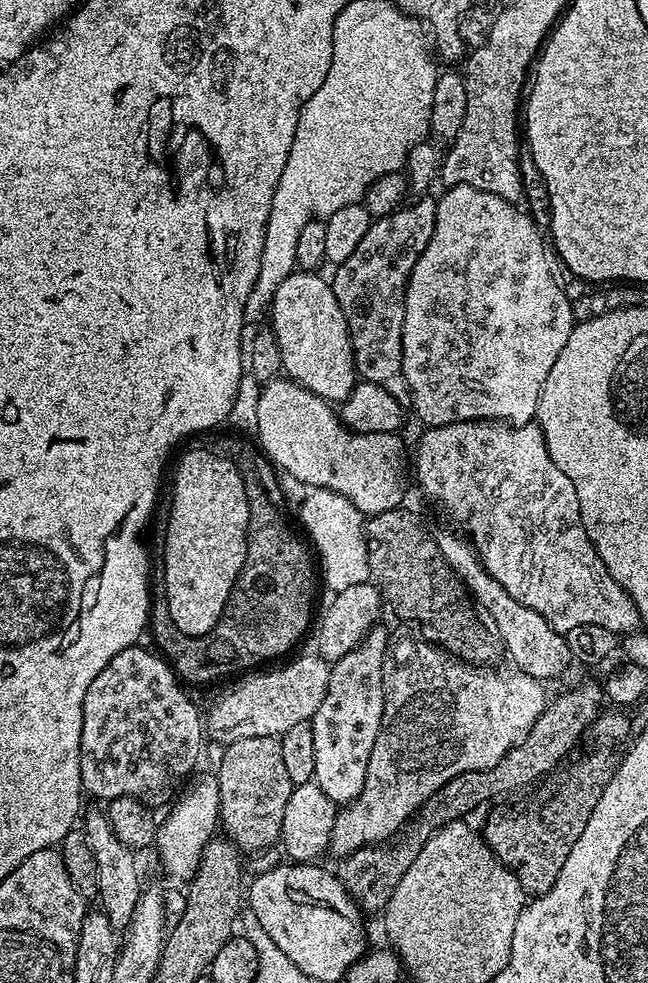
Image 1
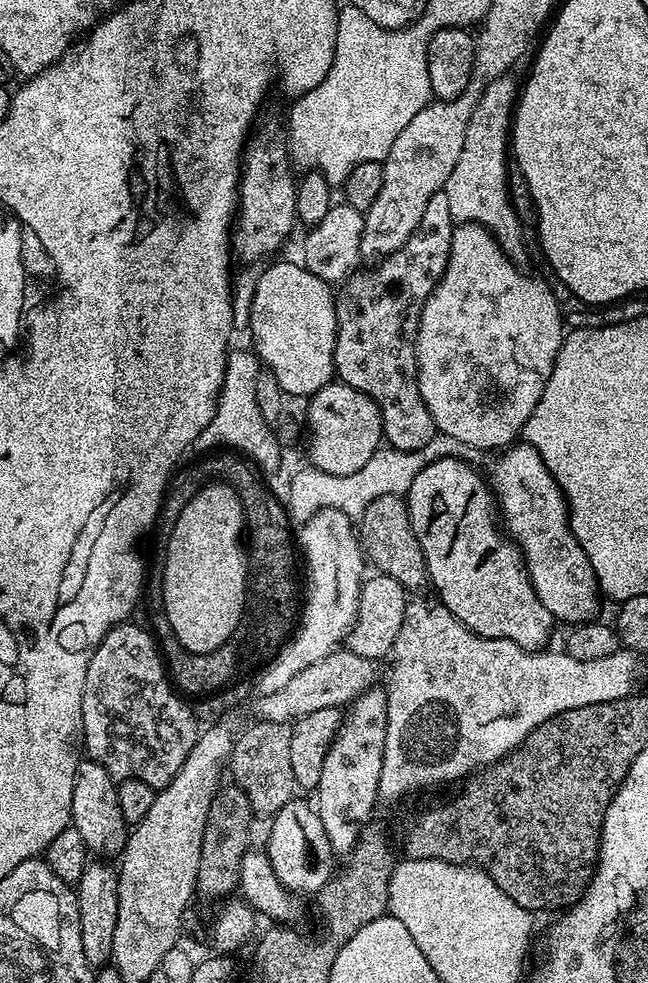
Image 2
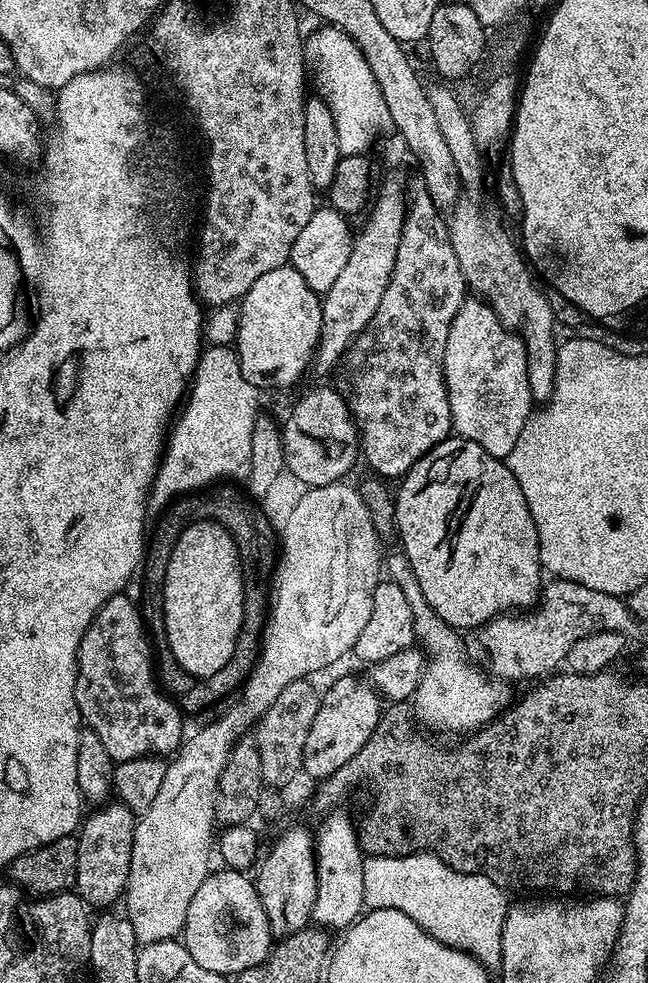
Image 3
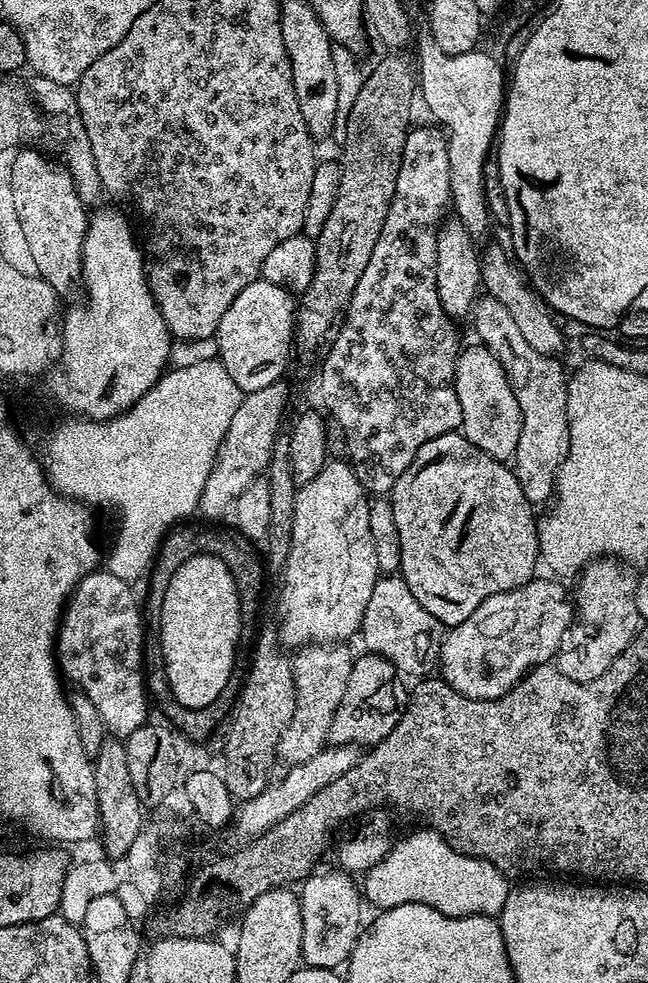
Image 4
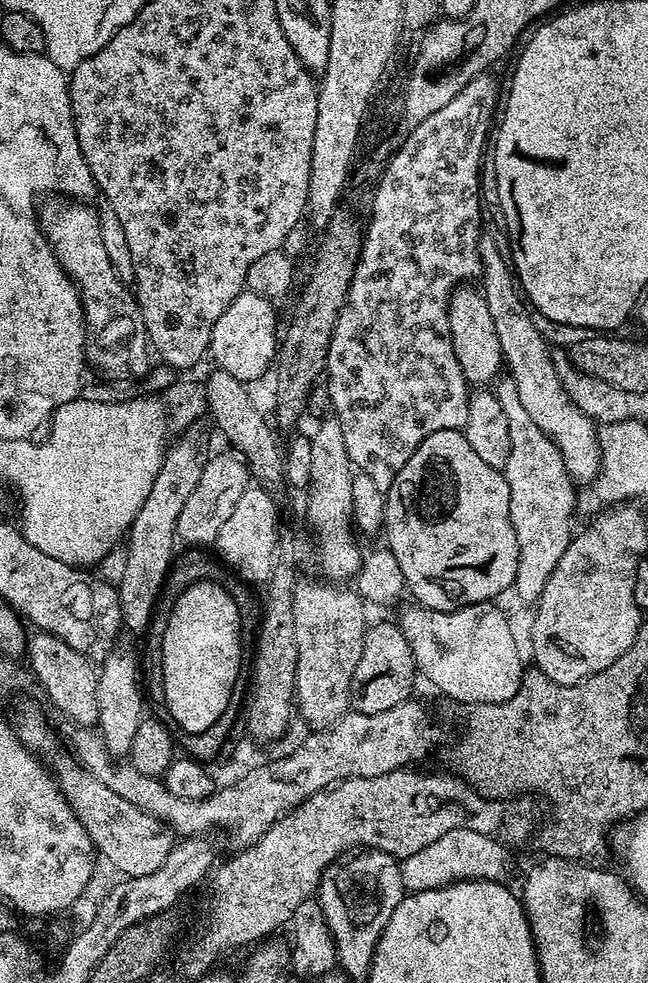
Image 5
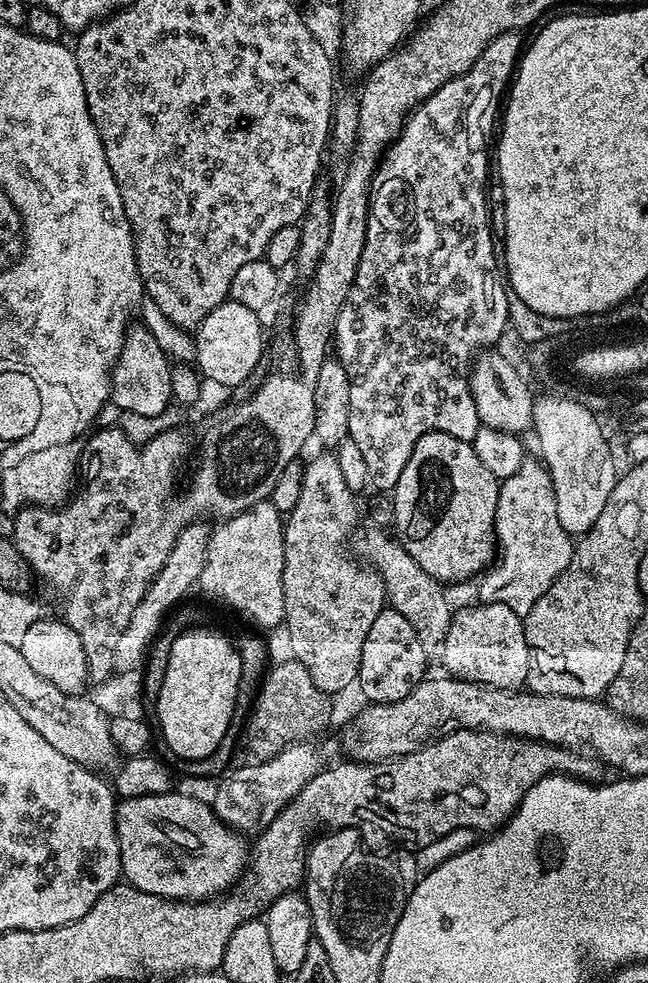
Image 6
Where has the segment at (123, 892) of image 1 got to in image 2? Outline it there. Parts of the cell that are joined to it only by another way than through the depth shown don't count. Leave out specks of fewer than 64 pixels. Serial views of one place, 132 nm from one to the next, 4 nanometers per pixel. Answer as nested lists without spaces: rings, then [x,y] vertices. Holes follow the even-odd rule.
[[[81,759],[76,771],[74,782],[74,798],[72,799],[71,827],[82,834],[89,853],[100,858],[119,857],[124,851],[128,841],[130,826],[122,818],[122,806],[118,806],[117,781],[106,770],[106,766],[99,764],[97,760]]]

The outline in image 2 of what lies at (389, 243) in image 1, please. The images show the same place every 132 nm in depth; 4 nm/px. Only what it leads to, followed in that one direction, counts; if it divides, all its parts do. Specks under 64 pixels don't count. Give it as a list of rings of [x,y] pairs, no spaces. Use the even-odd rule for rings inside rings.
[[[442,191],[434,194],[434,198],[430,198],[430,202],[426,206],[426,214],[422,214],[422,222],[418,222],[418,226],[414,230],[414,234],[410,234],[410,238],[402,247],[394,254],[383,257],[375,265],[373,272],[357,271],[355,274],[343,281],[341,290],[339,289],[336,296],[336,345],[334,346],[334,366],[336,367],[336,376],[339,383],[354,386],[354,390],[362,390],[372,401],[378,406],[378,410],[382,414],[382,430],[384,431],[384,440],[390,447],[397,448],[400,451],[416,451],[425,446],[430,441],[436,430],[436,423],[430,414],[430,410],[426,410],[426,402],[422,402],[422,394],[418,388],[418,366],[416,365],[416,339],[418,338],[418,326],[420,325],[420,315],[424,309],[424,303],[430,298],[430,294],[436,289],[436,283],[442,278],[442,274],[446,270],[446,262],[450,258],[450,242],[452,241],[452,230],[454,221],[450,214],[450,201],[447,200],[446,194]]]

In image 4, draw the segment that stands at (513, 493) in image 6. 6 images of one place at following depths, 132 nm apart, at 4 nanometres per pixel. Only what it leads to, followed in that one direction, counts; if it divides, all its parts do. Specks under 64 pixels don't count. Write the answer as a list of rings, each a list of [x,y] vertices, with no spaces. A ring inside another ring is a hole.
[[[484,294],[477,299],[472,306],[471,320],[473,326],[476,327],[476,336],[480,339],[477,341],[483,347],[490,349],[498,358],[498,362],[514,390],[514,398],[518,398],[518,406],[522,410],[522,434],[514,457],[514,471],[522,486],[522,494],[526,494],[526,498],[533,506],[540,506],[544,503],[547,505],[553,499],[556,490],[556,475],[570,446],[570,426],[566,410],[569,373],[564,373],[564,368],[559,364],[560,360],[556,356],[547,356],[532,349],[521,331],[518,330],[513,315],[506,310],[502,302],[496,301],[492,296]]]

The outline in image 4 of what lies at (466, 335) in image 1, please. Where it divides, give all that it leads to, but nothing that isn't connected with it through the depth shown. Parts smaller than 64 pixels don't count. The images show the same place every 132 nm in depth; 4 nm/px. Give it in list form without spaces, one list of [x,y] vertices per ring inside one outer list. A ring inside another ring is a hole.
[[[483,346],[465,347],[456,358],[456,393],[462,406],[462,431],[474,446],[496,460],[511,461],[522,434],[522,410],[514,390],[490,349]]]

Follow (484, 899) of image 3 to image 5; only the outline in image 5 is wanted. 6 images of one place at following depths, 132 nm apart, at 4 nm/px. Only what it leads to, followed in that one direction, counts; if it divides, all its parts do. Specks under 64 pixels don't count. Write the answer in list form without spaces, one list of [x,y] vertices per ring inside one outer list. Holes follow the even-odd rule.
[[[449,830],[430,842],[430,846],[418,850],[418,854],[403,857],[400,873],[405,889],[409,893],[422,890],[444,888],[447,884],[457,884],[459,880],[494,880],[507,881],[508,874],[513,871],[513,857],[509,849],[501,845],[493,837],[478,834],[478,830]]]

